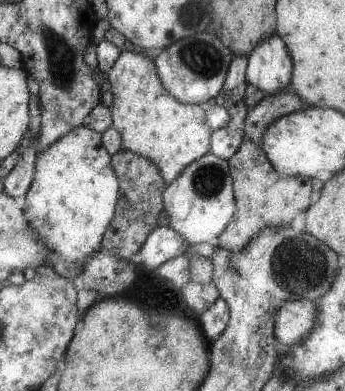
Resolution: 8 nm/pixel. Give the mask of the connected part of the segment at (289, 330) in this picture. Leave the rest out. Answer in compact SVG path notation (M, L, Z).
M311 300L285 302L276 313L274 330L280 346L298 344L316 326L318 305Z

